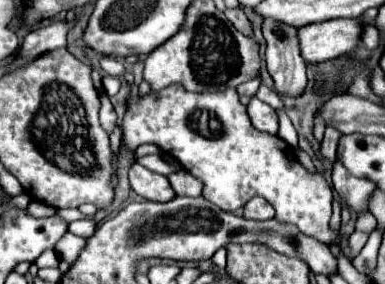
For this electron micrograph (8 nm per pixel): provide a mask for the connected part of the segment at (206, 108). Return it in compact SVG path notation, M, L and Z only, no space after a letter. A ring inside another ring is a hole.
M136 85L130 89L132 93L122 123L128 149L134 151L142 143L158 145L202 181L202 197L222 211L236 211L256 195L266 197L280 221L294 223L302 233L322 243L338 241L344 257L350 263L354 261L356 255L348 247L348 237L330 229L332 189L326 179L318 171L308 173L292 155L294 149L288 147L286 141L256 131L248 119L246 107L238 101L236 89L226 89L222 93L190 93L180 85L172 85L158 97L150 93L142 99L138 97Z

